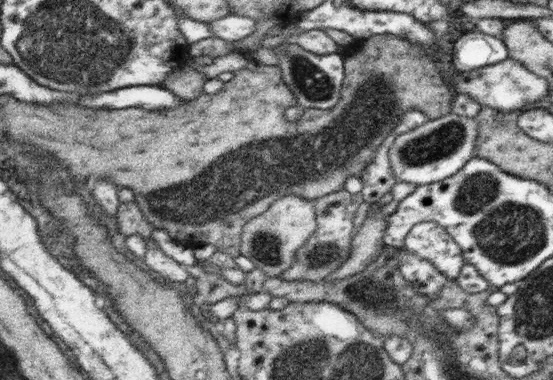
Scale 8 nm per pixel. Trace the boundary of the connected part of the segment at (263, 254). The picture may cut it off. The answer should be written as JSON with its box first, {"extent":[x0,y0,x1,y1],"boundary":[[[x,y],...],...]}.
{"extent":[241,194,317,277],"boundary":[[[292,194],[284,195],[276,200],[264,214],[244,224],[241,235],[241,255],[248,257],[255,267],[264,271],[267,277],[283,275],[284,270],[294,264],[296,251],[304,246],[317,227],[313,200]]]}

